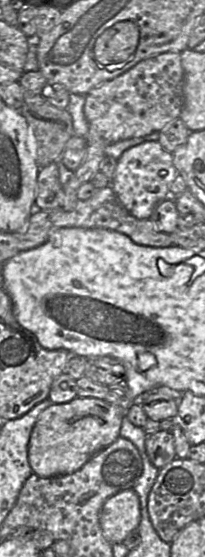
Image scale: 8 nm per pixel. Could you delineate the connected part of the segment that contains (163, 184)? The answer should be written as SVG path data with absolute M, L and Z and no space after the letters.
M147 141L127 149L117 160L111 187L121 205L137 219L149 219L155 207L170 197L170 185L177 176L172 153L166 151L158 141Z

